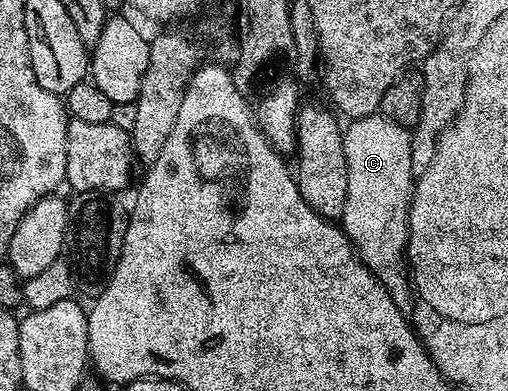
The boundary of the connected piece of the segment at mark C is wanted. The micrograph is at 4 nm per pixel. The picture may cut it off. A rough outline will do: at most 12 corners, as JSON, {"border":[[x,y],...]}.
{"border":[[381,113],[343,134],[341,226],[411,317],[412,132]]}

